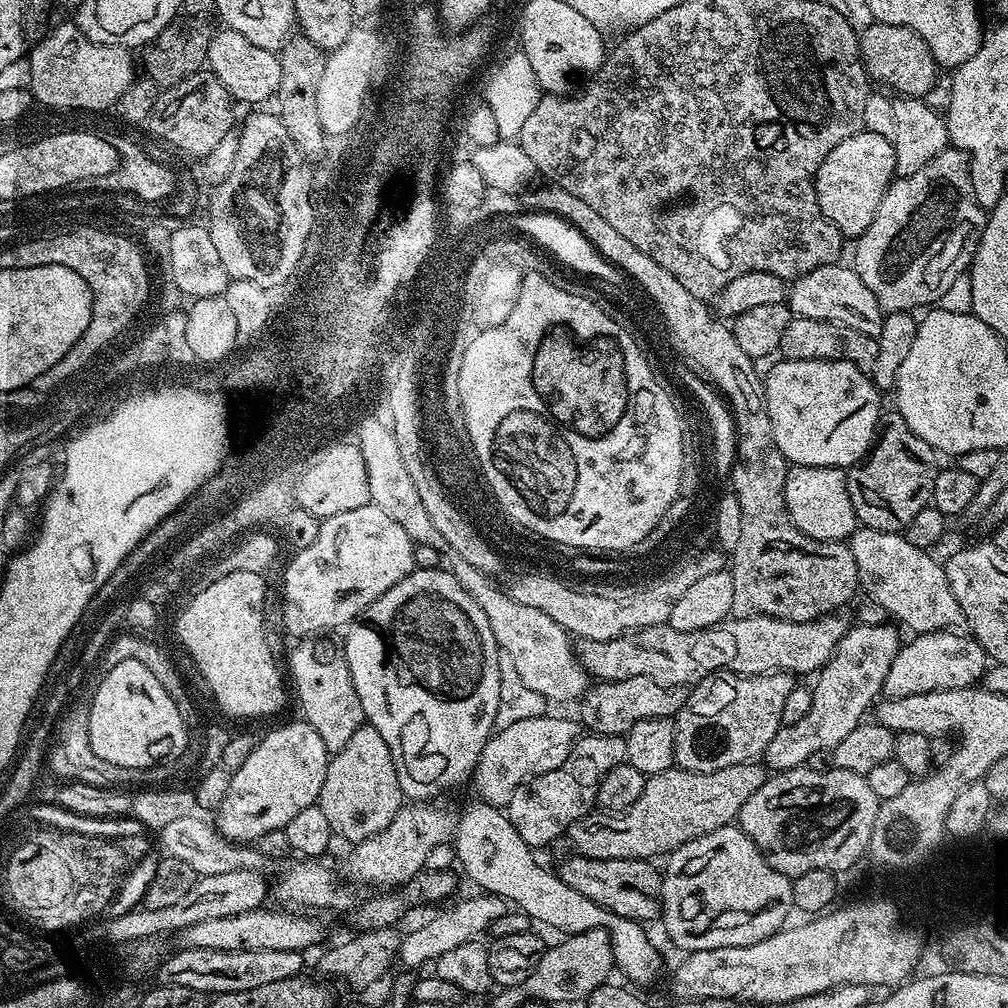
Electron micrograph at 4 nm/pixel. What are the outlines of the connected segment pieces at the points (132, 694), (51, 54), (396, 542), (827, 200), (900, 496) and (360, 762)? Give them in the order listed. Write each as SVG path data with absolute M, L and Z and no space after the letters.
M130 660L119 662L113 669L105 671L96 688L96 693L91 693L89 706L89 738L90 746L100 759L105 759L114 766L134 767L152 770L155 764L171 762L176 756L185 752L189 747L189 725L182 720L174 698L166 688L156 679L146 665L140 661Z
M75 23L60 24L56 29L40 37L28 53L30 62L30 82L32 99L37 105L45 104L48 108L108 108L115 105L126 94L126 90L137 79L138 68L132 65L133 53L121 44L99 44L80 33Z
M377 504L358 506L358 510L342 510L342 514L323 517L318 538L310 546L299 549L284 572L284 628L292 638L312 638L324 634L327 628L347 625L365 612L390 586L394 586L413 571L414 542Z
M867 130L859 132L846 138L846 142L838 142L838 146L834 146L834 150L830 150L830 154L826 154L822 166L816 171L814 183L818 206L822 210L822 214L826 214L828 221L845 238L859 238L870 226L870 222L874 222L874 214L895 176L896 159L894 158L892 141L882 138L882 134L874 134Z
M892 414L892 417L879 429L878 435L868 453L858 464L853 464L847 469L848 489L850 490L850 502L856 511L856 519L863 527L882 530L883 532L903 533L906 526L914 519L918 510L929 507L934 494L934 478L938 471L938 453L930 446L930 442L922 442L910 426L899 414Z
M365 722L358 730L354 730L350 742L342 746L342 750L331 753L328 769L326 770L326 782L322 782L320 799L318 801L320 809L326 814L326 819L330 821L333 833L340 836L347 842L365 840L378 830L386 830L390 826L390 821L394 819L394 814L403 808L406 803L406 797L398 782L398 770L394 758L390 754L390 746L386 746L386 738L374 730L374 726Z

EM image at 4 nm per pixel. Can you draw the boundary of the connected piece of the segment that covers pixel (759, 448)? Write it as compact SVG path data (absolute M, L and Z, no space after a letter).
M544 186L548 188L536 188L523 193L524 200L529 204L527 206L533 213L557 215L558 218L562 218L565 222L572 224L584 235L590 243L593 244L595 249L600 249L604 252L604 255L611 256L618 264L624 265L624 268L628 268L629 272L632 272L633 276L639 277L640 283L644 284L644 287L648 288L652 293L652 298L658 300L660 308L663 308L664 316L668 319L668 324L671 324L672 340L675 341L675 346L683 353L684 364L691 362L692 367L690 371L695 372L706 383L713 386L713 388L720 393L723 397L724 403L728 406L732 412L733 422L736 426L736 460L733 462L732 471L730 473L730 479L732 479L731 491L738 498L738 506L742 506L742 535L738 538L738 546L734 551L730 553L730 571L734 578L734 606L732 607L732 616L739 618L741 616L773 616L774 618L782 618L783 620L789 620L790 622L810 622L811 620L817 620L819 616L830 616L841 611L840 607L843 604L848 604L855 598L856 592L858 596L858 589L860 588L860 579L858 578L858 566L856 565L856 559L854 554L848 548L847 543L839 540L815 540L810 538L806 534L802 534L802 530L798 530L798 526L794 526L794 522L790 518L790 514L786 510L786 498L784 497L784 487L786 486L786 478L788 477L789 463L784 459L782 450L778 450L778 442L774 442L774 434L772 433L772 427L770 426L770 414L768 413L768 407L764 401L764 385L762 383L761 373L756 373L753 357L746 354L746 350L742 350L742 346L738 346L738 342L734 338L731 327L723 319L717 318L714 315L713 309L709 307L705 301L700 300L694 294L690 294L690 290L686 290L686 286L682 286L682 282L678 282L678 278L674 278L674 274L670 274L670 270L666 270L666 266L658 266L658 262L654 262L654 258L650 258L650 254L642 254L642 250L638 250L638 246L634 246L634 242L629 242L623 234L617 230L615 226L610 226L610 222L606 222L606 218L602 218L602 214L598 214L598 210L592 209L592 207L582 202L582 198L578 198L578 194L570 194L570 190L565 188L558 188L555 186Z

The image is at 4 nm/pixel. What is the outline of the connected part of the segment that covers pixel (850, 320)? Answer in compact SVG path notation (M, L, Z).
M844 262L818 266L818 270L810 270L796 277L787 289L786 303L793 317L829 320L835 324L850 326L850 330L858 330L858 334L874 337L882 330L886 315L878 298L874 298L866 282L862 282L855 267L848 265L847 268Z

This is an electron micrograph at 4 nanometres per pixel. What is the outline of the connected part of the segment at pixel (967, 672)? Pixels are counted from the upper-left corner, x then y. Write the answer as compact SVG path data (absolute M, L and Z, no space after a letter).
M959 631L922 632L911 637L912 641L901 643L898 654L894 654L894 663L886 673L883 695L888 698L906 698L910 694L926 694L938 690L958 690L971 688L983 677L990 661L984 648L971 635L959 636Z

